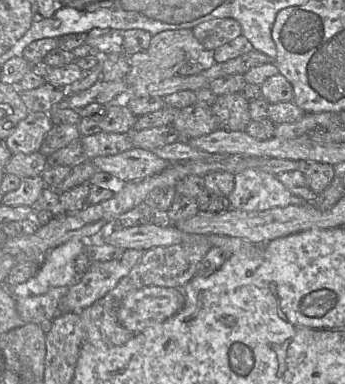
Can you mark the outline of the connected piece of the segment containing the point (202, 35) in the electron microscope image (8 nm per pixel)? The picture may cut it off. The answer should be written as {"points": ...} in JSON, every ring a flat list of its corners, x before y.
{"points":[[232,18,211,19,195,26,192,31,203,46,205,56,242,34,240,23]]}

